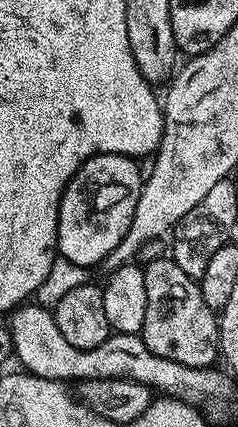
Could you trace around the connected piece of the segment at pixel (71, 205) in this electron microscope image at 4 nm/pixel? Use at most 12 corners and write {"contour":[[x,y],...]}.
{"contour":[[98,153],[59,200],[57,253],[98,266],[125,239],[145,180]]}

